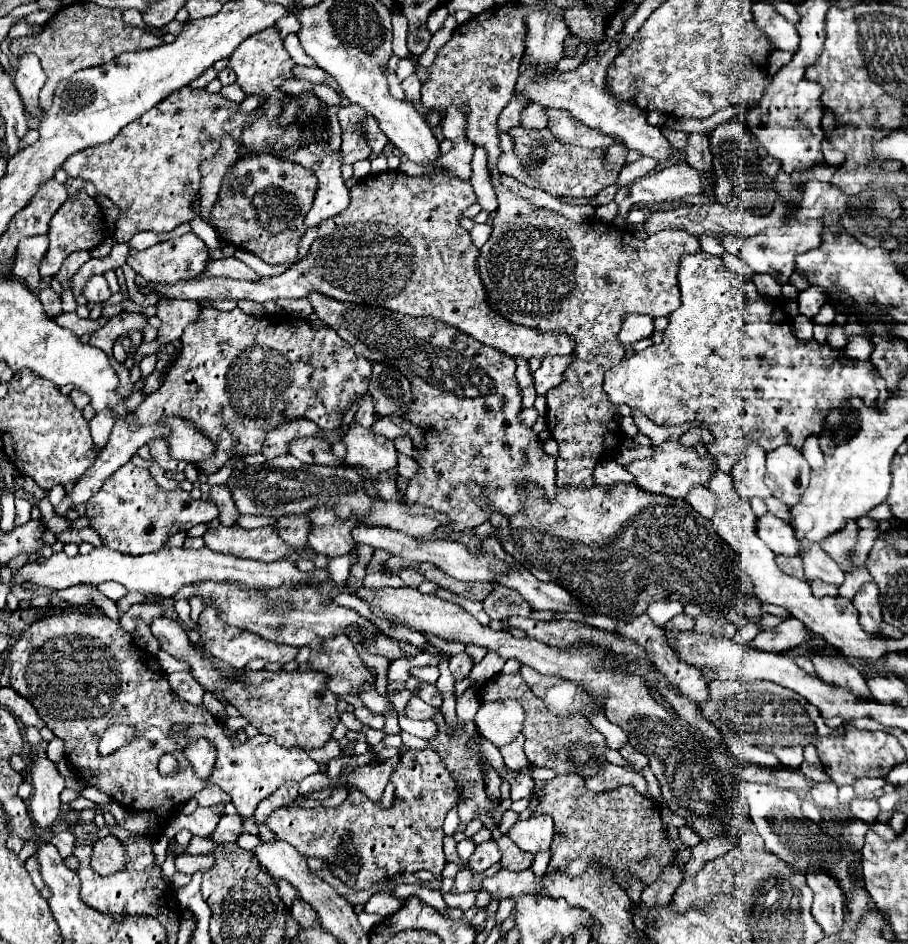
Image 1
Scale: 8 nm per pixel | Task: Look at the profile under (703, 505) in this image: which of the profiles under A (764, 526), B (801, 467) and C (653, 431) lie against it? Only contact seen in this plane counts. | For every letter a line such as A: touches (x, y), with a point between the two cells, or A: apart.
A: apart
B: apart
C: apart

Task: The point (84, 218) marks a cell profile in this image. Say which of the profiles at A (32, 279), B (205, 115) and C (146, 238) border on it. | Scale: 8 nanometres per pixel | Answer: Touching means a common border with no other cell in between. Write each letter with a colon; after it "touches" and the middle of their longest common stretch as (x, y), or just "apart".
A: touches (43, 256)
B: touches (76, 178)
C: apart

